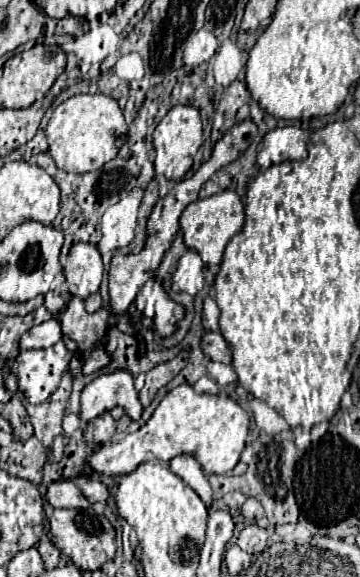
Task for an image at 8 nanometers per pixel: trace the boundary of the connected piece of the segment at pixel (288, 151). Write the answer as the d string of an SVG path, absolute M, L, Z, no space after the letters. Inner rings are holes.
M285 126L267 132L257 148L257 163L267 169L285 161L300 161L307 158L307 136L301 128Z

